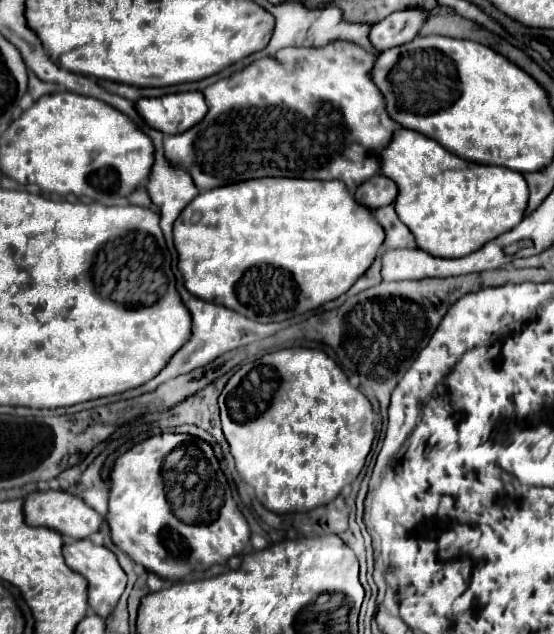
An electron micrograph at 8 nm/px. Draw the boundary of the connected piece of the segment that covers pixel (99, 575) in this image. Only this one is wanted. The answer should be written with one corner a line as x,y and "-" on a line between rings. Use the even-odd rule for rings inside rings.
90,538
76,540
76,542
70,542
70,544
66,542
62,550
64,550
66,564
68,564
74,572
82,574
82,576
88,580
88,604
92,606
92,610
94,610
98,616
106,618
106,616
112,612
112,608
116,606
116,602
120,600
120,596
122,596
122,592
124,592
124,588
126,588
126,574
124,574
124,570
120,568
120,564
118,564
114,552
110,552
106,546
98,546
98,544
90,542
-
98,582
100,582
100,588
98,588
-
98,596
100,596
100,600
98,600
98,604
96,604
96,598
98,598

